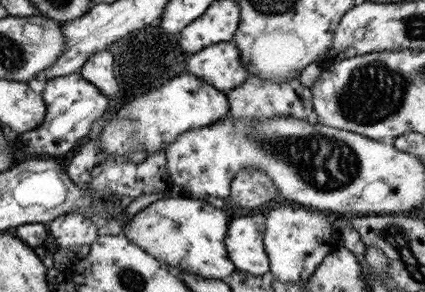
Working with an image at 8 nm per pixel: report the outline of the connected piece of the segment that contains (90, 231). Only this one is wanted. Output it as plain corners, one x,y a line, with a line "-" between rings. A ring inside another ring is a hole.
66,212
54,217
46,227
59,248
73,252
73,249
90,245
96,240
98,226
82,212

